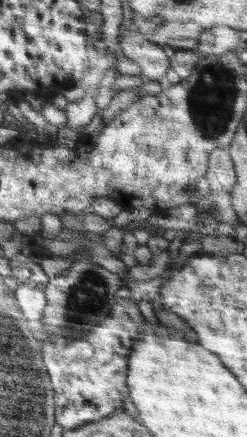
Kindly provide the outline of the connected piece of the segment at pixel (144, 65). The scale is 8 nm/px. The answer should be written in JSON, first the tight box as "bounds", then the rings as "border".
{"bounds":[119,33,170,81],"border":[[[140,33],[127,34],[119,38],[121,52],[139,65],[140,73],[149,80],[156,81],[166,75],[170,69],[168,57],[162,47],[150,41]]]}

